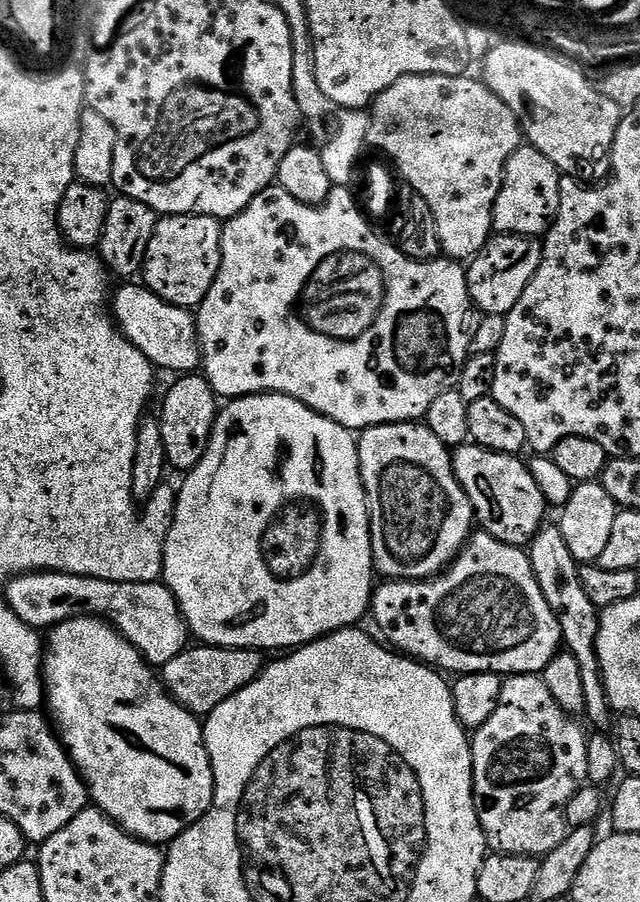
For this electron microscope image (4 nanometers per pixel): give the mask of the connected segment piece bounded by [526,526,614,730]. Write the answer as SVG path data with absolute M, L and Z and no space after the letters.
M556 526L541 528L531 544L527 545L526 551L528 561L531 562L534 570L534 578L538 578L538 586L546 602L550 602L550 610L554 610L554 618L558 618L563 647L570 654L574 654L574 658L578 661L584 695L583 715L588 716L587 723L589 725L592 723L593 729L611 729L614 724L614 709L606 694L596 649L601 609L596 608L594 602L590 602L590 594L586 594L582 586L581 565L577 564L570 554L570 549L566 546L566 538L562 538L559 527Z

